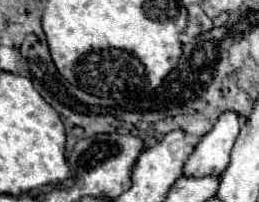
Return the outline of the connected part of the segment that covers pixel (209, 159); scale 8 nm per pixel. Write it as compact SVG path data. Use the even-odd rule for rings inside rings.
M224 112L214 128L196 144L194 154L184 166L186 176L218 176L228 168L230 150L240 132L240 116L236 112Z

